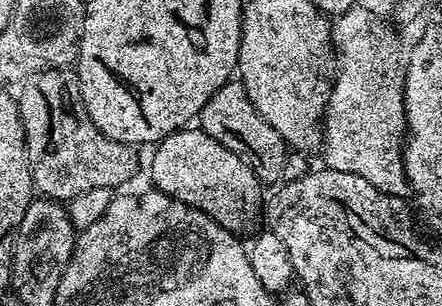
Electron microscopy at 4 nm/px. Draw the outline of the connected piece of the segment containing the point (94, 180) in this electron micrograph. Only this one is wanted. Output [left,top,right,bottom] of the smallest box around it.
[18,69,136,200]

